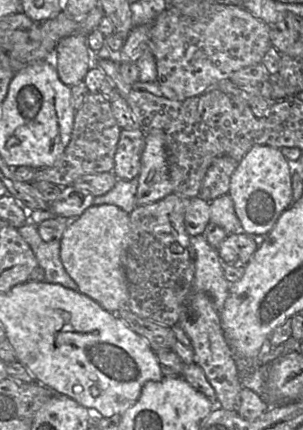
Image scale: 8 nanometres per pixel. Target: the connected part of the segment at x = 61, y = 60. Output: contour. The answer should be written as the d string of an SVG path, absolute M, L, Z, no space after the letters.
M72 35L61 39L55 48L56 70L60 80L72 87L84 81L94 65L94 51L87 44L87 36Z

